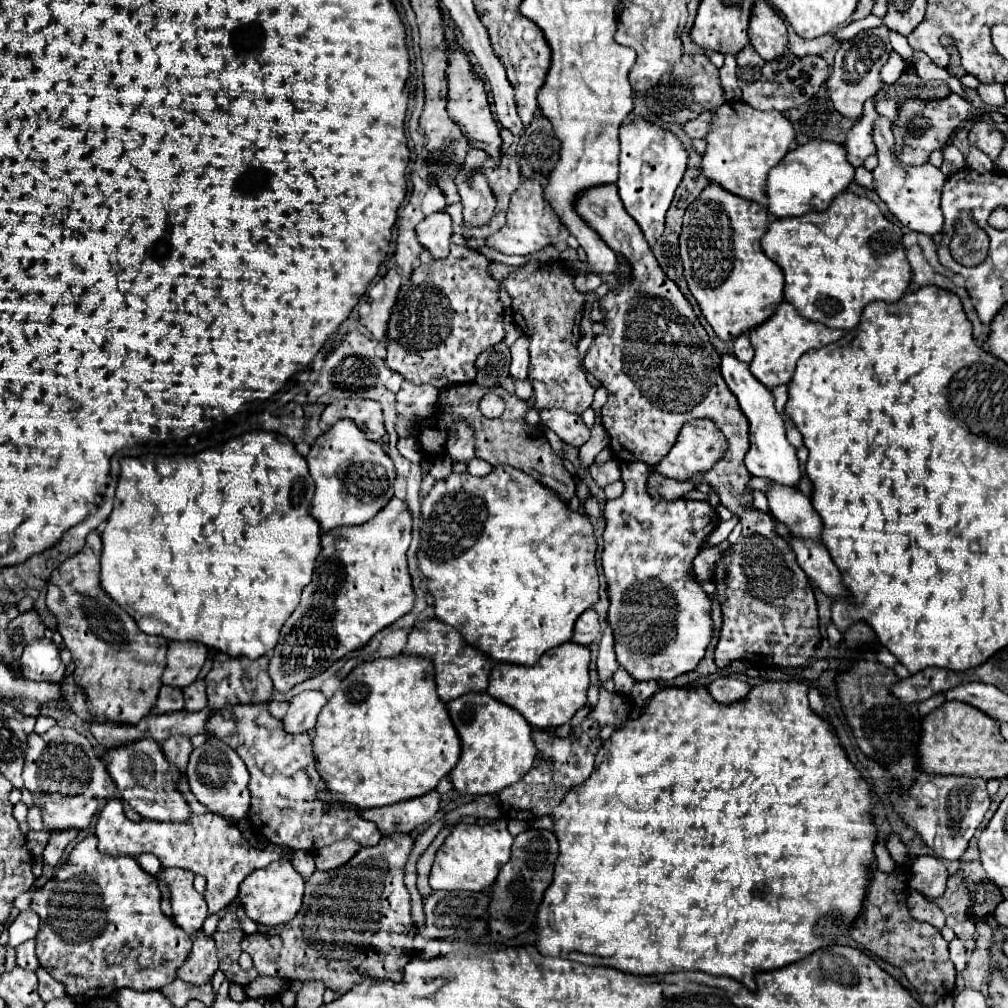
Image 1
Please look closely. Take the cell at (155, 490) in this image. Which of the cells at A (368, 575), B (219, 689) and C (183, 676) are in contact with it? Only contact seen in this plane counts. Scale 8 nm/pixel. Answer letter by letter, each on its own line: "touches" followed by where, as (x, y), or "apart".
A: touches (301, 593)
B: touches (239, 656)
C: touches (194, 642)

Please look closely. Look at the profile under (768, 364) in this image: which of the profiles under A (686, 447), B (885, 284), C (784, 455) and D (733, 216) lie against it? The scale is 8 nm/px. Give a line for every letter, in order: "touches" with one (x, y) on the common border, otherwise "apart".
A: apart
B: touches (811, 320)
C: touches (756, 378)
D: touches (767, 318)

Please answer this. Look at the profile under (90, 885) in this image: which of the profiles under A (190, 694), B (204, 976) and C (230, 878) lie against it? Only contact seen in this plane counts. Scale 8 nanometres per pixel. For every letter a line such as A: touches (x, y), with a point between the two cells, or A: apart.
A: apart
B: touches (185, 958)
C: touches (109, 854)

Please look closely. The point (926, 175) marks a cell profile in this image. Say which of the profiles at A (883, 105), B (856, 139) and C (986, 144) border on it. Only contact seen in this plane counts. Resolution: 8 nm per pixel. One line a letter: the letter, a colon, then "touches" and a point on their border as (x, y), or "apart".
A: touches (885, 116)
B: touches (872, 134)
C: apart

